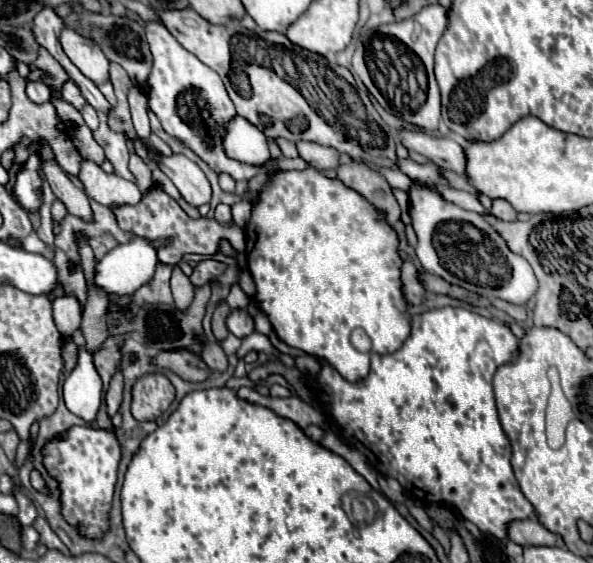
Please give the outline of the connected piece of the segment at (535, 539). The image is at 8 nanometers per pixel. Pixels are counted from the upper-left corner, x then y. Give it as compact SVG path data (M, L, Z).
M535 517L515 519L507 525L507 539L525 547L525 545L563 545L563 539L547 531Z

